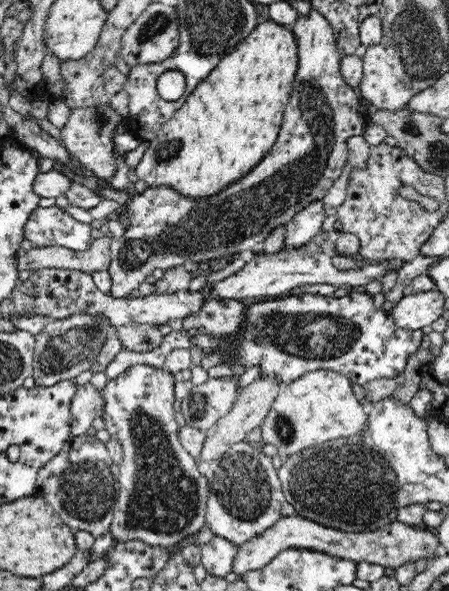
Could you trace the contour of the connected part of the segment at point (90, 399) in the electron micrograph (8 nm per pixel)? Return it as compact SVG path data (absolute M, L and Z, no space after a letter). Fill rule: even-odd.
M91 382L78 388L70 404L72 436L87 433L91 428L91 422L100 415L103 404L102 395Z

